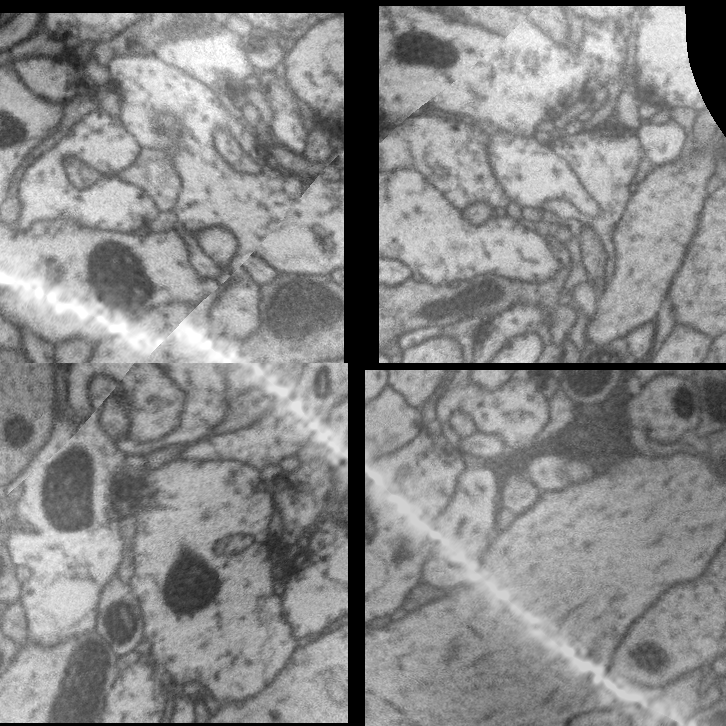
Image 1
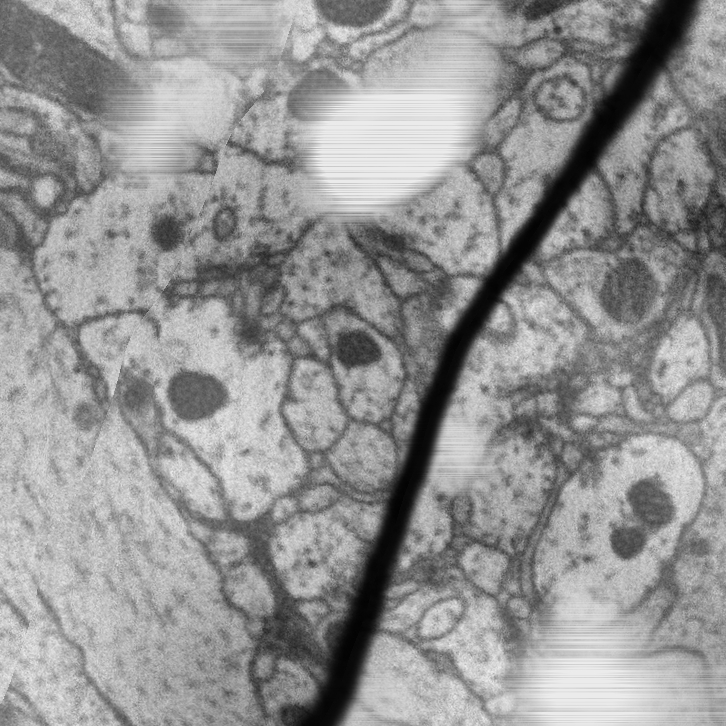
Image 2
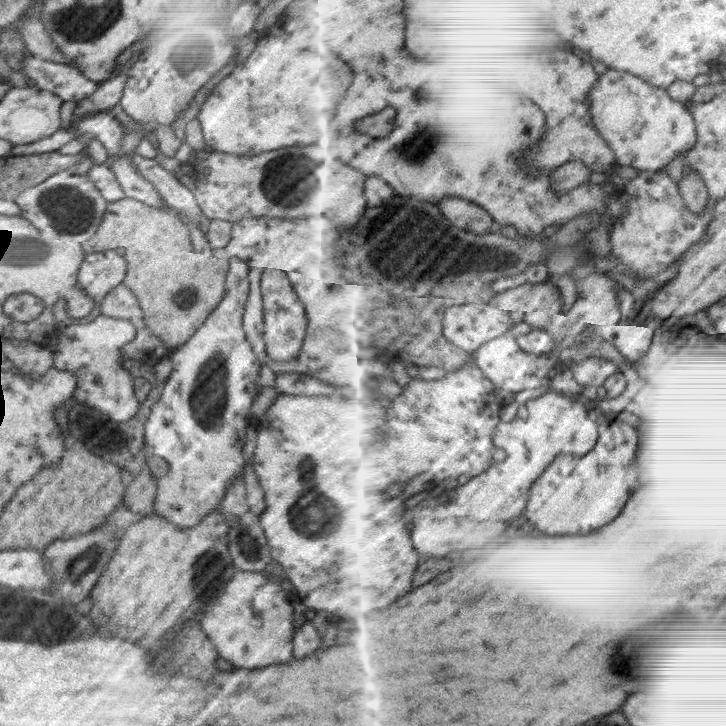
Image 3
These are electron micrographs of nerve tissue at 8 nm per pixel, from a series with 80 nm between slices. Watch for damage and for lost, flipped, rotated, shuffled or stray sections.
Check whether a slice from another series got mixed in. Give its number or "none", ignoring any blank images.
none

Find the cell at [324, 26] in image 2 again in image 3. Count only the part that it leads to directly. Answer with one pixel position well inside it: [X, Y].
[93, 351]

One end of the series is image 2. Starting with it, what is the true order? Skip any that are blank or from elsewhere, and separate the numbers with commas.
2, 1, 3

